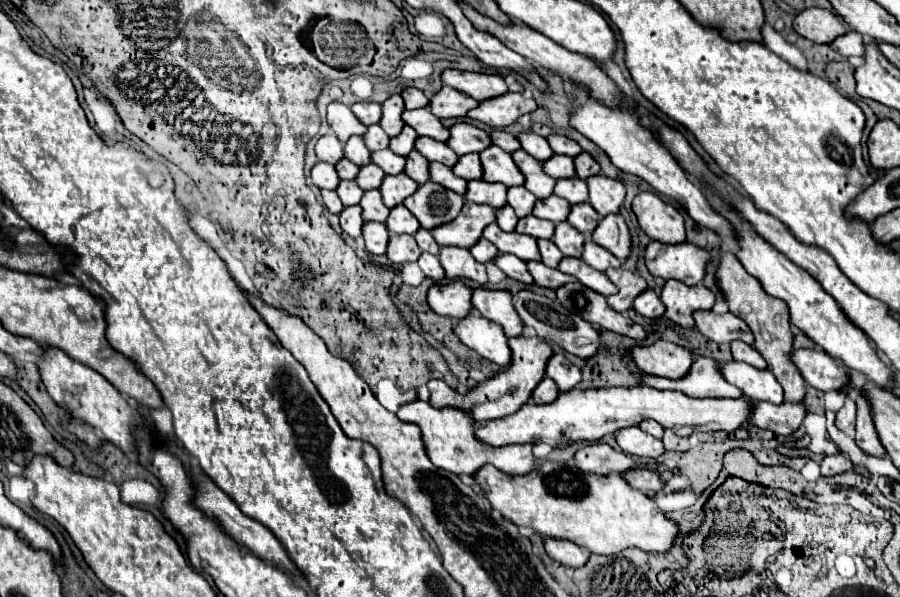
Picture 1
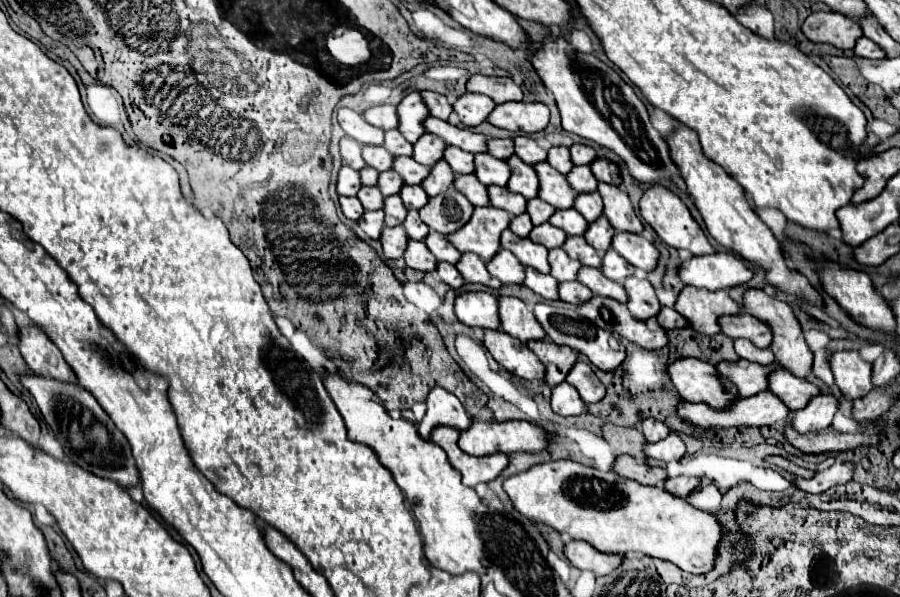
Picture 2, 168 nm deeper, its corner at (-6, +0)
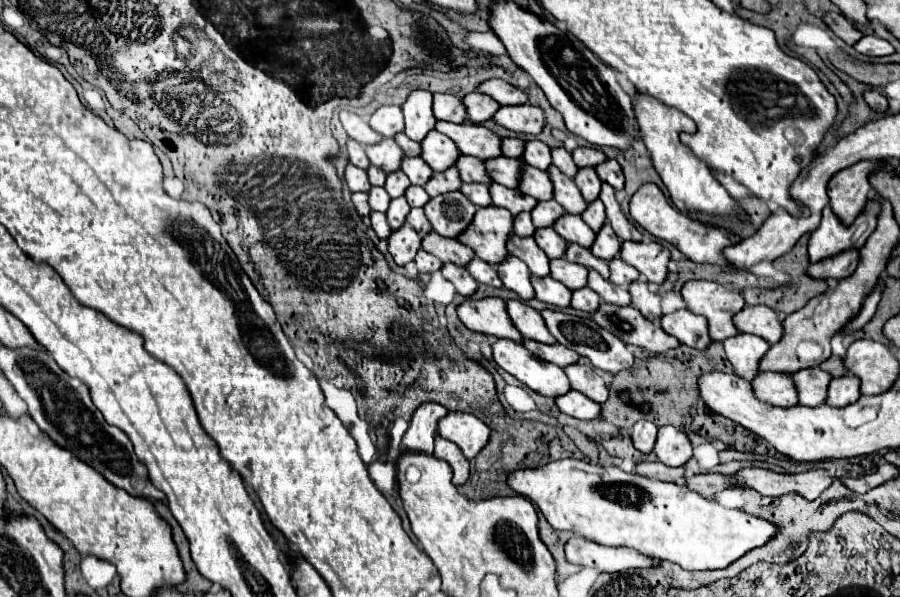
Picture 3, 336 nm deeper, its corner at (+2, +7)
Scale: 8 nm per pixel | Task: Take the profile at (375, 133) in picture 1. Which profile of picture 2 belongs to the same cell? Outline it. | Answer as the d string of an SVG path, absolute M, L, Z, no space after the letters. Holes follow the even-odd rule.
M393 129L393 131L387 131L385 133L385 145L383 145L389 153L393 153L393 155L413 155L413 145L409 143L409 141L405 141L405 137L397 131L397 129Z

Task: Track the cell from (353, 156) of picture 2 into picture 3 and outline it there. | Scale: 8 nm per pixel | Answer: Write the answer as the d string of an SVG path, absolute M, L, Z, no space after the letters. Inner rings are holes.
M347 140L347 154L349 154L349 162L351 164L355 164L355 166L359 166L359 168L367 168L369 166L369 160L367 160L367 156L365 156L365 150L363 150L363 146L359 144L359 142L355 142L355 140Z

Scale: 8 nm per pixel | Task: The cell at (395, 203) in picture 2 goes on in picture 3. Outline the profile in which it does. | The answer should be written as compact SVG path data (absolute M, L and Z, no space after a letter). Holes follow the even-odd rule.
M403 196L393 198L393 200L391 200L391 204L389 204L389 210L385 212L389 226L391 226L393 230L397 230L397 228L405 222L405 214L407 214L409 210L411 210L411 206L407 204L407 200L405 200Z

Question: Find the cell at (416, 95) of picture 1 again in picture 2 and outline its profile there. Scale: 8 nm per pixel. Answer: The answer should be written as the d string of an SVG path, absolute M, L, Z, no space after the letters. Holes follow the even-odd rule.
M423 91L421 95L423 95L423 99L425 99L427 107L429 107L429 113L431 113L433 117L439 117L439 119L443 119L443 121L449 119L449 115L453 113L453 105L449 103L449 99L447 99L445 95L431 93L431 91Z

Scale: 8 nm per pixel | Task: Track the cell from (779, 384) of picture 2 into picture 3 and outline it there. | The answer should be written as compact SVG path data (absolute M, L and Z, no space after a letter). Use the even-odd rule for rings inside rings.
M805 368L791 374L801 406L819 406L825 400L825 386L831 376L821 368Z

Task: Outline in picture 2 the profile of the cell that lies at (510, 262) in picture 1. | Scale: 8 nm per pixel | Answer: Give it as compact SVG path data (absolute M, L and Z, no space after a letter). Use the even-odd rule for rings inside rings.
M527 267L525 269L525 285L547 301L557 301L559 299L557 297L557 285L559 283L551 275L541 275L541 273L535 273L535 269Z

